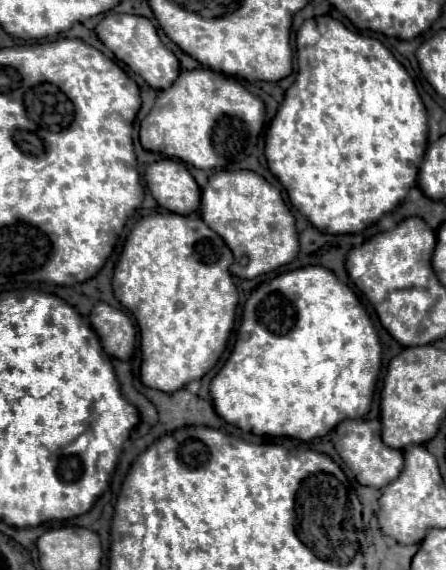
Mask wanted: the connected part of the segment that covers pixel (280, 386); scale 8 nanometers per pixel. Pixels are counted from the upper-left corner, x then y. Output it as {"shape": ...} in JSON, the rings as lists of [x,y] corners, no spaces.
{"shape":[[[306,266],[280,274],[250,294],[248,310],[244,304],[238,340],[230,358],[214,376],[210,396],[218,416],[244,432],[306,442],[326,436],[346,418],[362,418],[368,414],[380,366],[382,346],[358,296],[332,270]]]}

